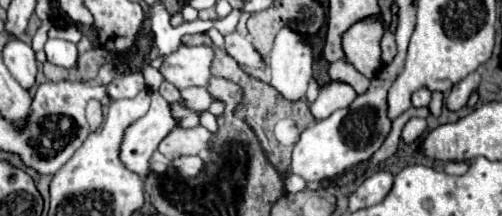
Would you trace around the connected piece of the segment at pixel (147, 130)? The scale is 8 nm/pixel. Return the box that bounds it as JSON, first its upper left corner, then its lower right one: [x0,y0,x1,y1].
[120,91,180,175]

